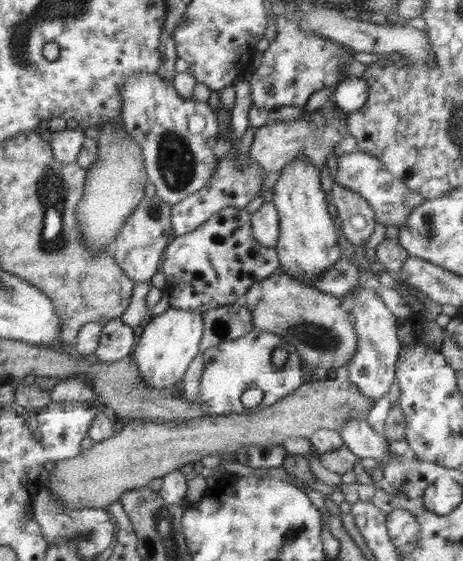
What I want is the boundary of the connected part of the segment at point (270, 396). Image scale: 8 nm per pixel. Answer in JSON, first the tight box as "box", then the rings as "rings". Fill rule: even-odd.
{"box":[201,327,307,415],"rings":[[[256,327],[250,333],[234,341],[223,341],[202,354],[205,370],[201,381],[201,401],[208,407],[207,410],[211,415],[247,413],[248,410],[242,405],[242,393],[247,388],[261,389],[264,396],[260,406],[263,407],[273,406],[307,383],[304,380],[306,365],[300,357],[299,349],[284,341],[282,335],[279,336]],[[278,347],[284,347],[288,353],[286,363],[280,369],[276,369],[272,361],[274,351]]]}

